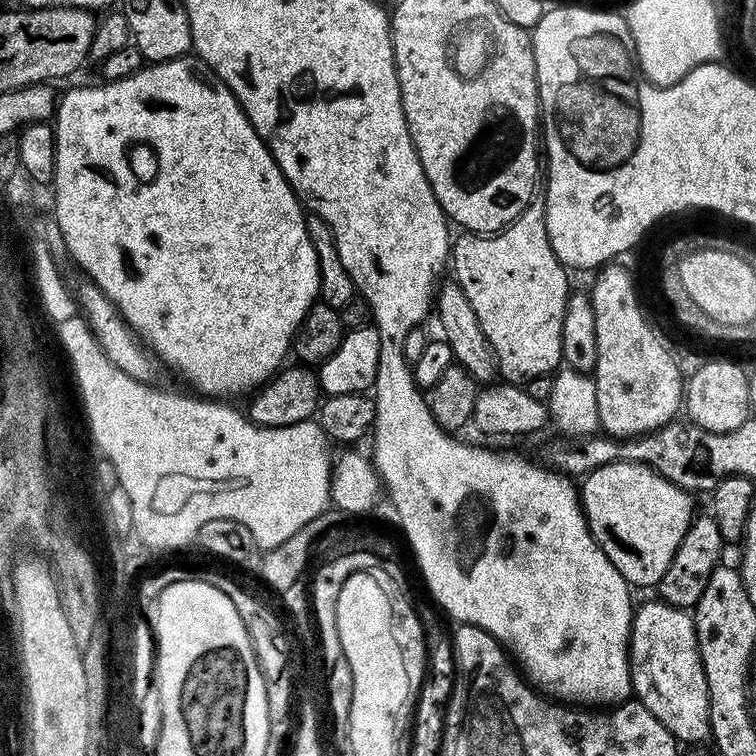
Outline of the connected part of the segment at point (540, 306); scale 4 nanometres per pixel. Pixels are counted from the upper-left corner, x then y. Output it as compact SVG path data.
M533 197L533 200L524 208L522 214L500 233L479 234L462 232L459 234L460 236L457 239L455 237L450 244L450 272L452 268L453 274L456 275L453 276L455 283L460 285L460 288L466 294L466 298L470 298L470 306L474 306L474 314L478 314L478 326L482 326L482 334L486 334L486 338L490 342L499 375L508 382L527 382L539 376L555 373L561 367L563 361L562 322L563 315L566 314L567 302L570 295L570 288L568 288L568 275L570 275L570 272L568 268L561 264L550 246L549 232L546 230L543 197Z

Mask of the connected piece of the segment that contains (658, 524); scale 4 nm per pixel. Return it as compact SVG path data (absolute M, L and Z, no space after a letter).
M619 460L596 468L583 477L579 485L580 507L584 509L584 521L588 523L588 532L594 542L614 562L618 574L630 586L640 588L659 585L662 574L670 566L678 546L685 537L686 530L692 524L694 510L693 495L679 488L674 482L662 478L653 468L645 464L635 464Z

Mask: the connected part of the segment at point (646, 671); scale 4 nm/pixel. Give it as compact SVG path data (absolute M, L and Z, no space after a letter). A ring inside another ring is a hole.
M659 598L648 600L644 605L635 609L632 617L632 635L628 638L628 665L632 671L632 690L635 699L646 706L646 710L650 710L650 714L654 714L654 718L658 718L658 722L662 722L662 726L666 726L666 730L670 730L670 734L675 736L681 745L684 744L700 744L703 740L707 741L712 734L712 727L708 719L710 718L710 698L708 697L708 687L706 686L706 674L702 666L702 658L698 650L698 638L696 637L696 622L691 611L676 608L673 604L666 604Z

